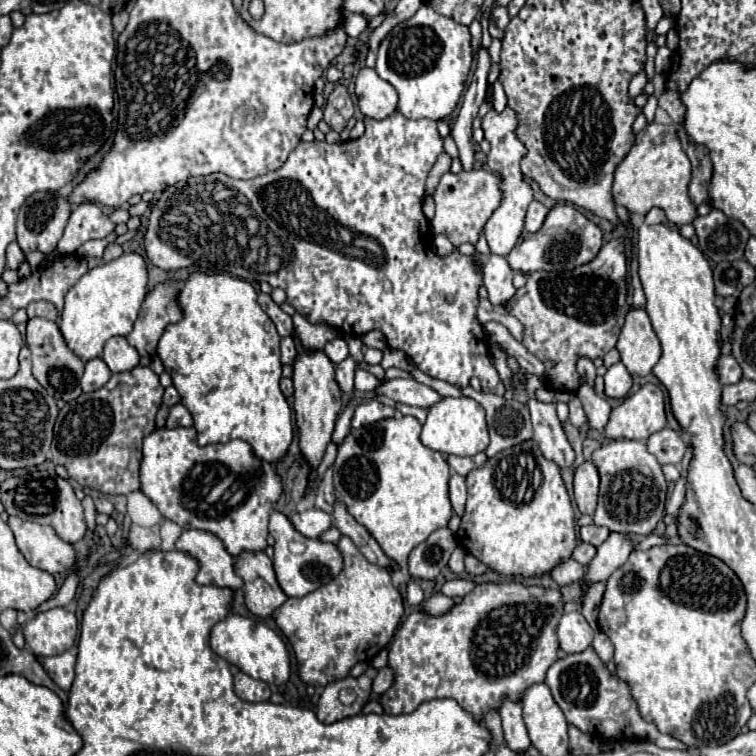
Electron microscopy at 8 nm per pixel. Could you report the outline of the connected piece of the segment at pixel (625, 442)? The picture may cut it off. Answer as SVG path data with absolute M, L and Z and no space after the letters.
M615 439L593 451L593 463L599 471L599 505L593 515L595 525L603 525L615 533L649 535L665 515L667 481L659 461L647 451L645 443L631 439Z

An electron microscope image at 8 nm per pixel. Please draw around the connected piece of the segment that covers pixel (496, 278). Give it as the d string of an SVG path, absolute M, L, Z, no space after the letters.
M489 255L483 267L483 283L489 291L489 301L493 305L501 305L515 295L513 287L513 269L509 267L505 257Z

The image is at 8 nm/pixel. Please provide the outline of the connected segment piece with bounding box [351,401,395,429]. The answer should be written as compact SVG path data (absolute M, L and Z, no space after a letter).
M369 401L369 403L363 403L355 409L355 415L353 415L353 427L361 427L361 425L369 425L369 423L375 423L375 421L381 421L381 419L387 419L387 417L393 417L395 409L389 407L389 405L381 405L379 401Z

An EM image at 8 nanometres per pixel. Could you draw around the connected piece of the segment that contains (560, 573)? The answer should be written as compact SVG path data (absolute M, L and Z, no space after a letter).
M565 559L561 561L561 565L557 565L557 569L549 571L549 577L557 583L557 585L571 585L575 581L579 581L583 585L583 577L585 577L585 567L573 559Z

